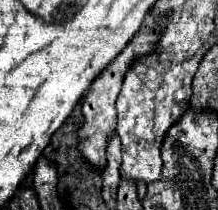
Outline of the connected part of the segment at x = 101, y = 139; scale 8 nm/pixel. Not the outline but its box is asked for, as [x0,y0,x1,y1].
[79,34,151,170]

